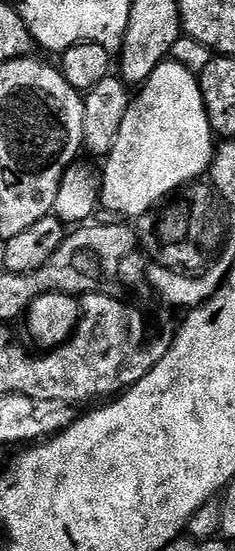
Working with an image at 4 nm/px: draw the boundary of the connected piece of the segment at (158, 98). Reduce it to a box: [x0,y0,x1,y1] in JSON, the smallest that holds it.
[53,60,214,226]

